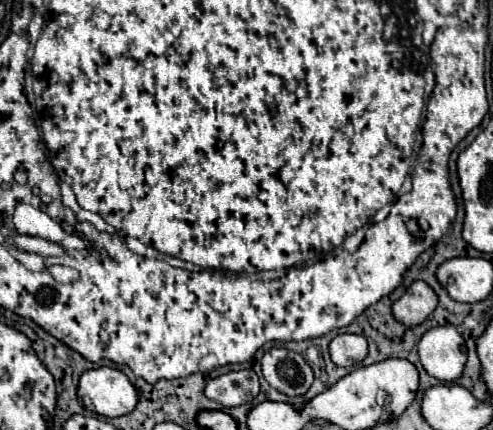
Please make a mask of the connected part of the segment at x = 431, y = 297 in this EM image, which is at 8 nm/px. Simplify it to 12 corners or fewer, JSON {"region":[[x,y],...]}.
{"region":[[415,281],[393,303],[393,315],[407,327],[423,323],[437,307],[437,293]]}

